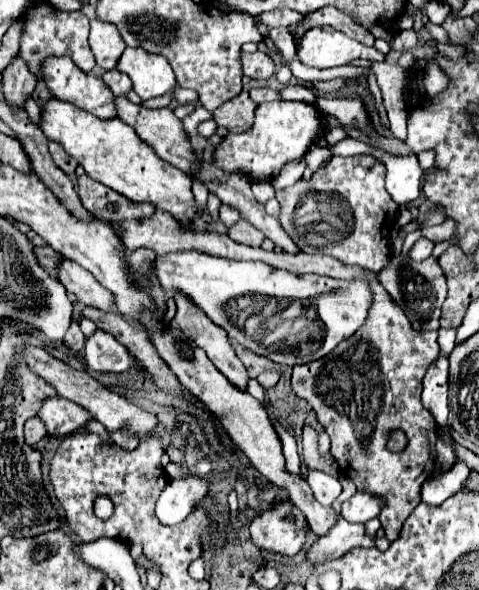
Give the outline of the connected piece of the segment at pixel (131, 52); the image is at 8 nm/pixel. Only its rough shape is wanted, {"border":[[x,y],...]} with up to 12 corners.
{"border":[[126,48],[118,70],[142,100],[198,102],[176,84],[168,60]]}

